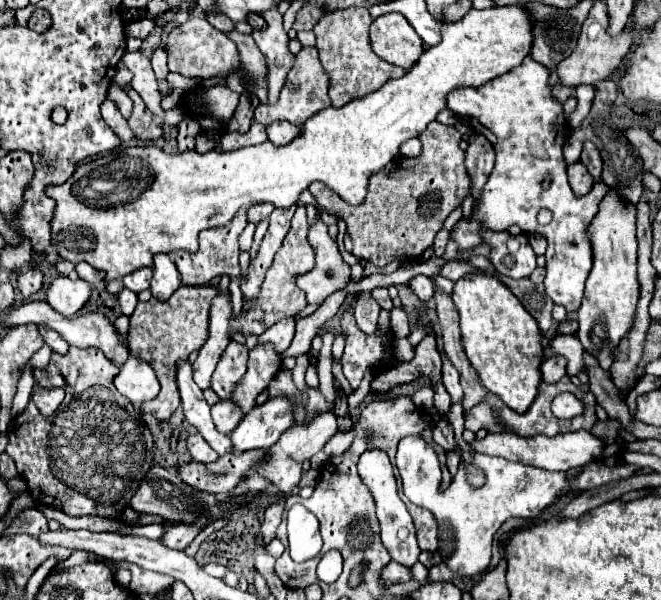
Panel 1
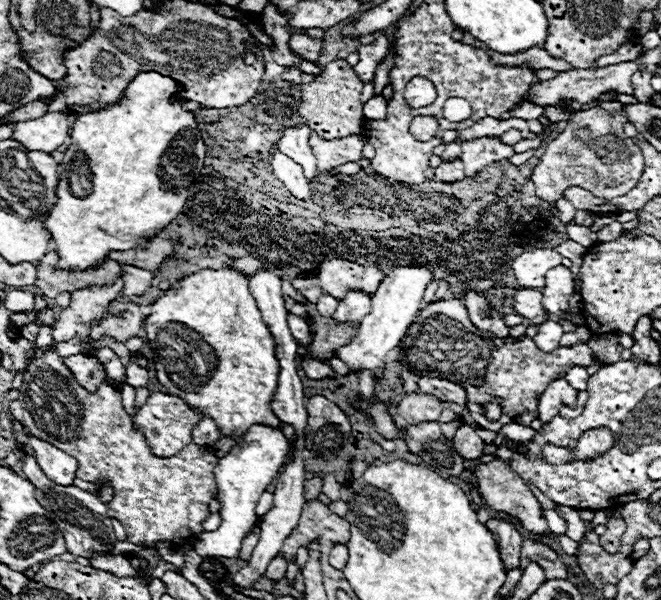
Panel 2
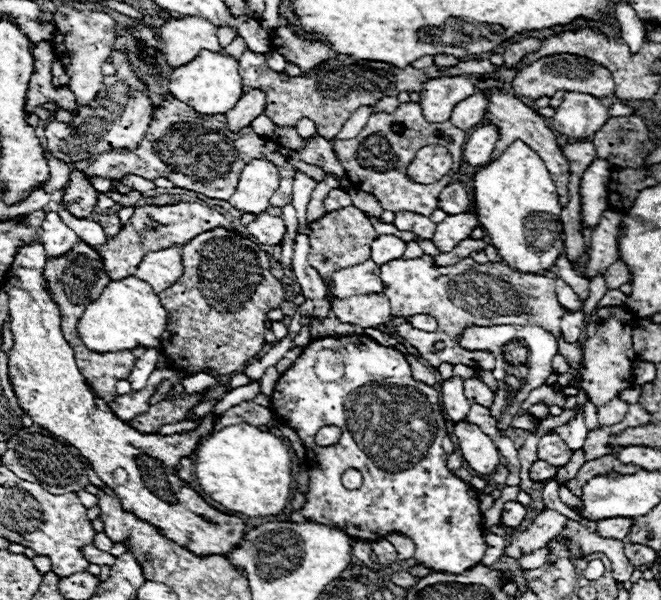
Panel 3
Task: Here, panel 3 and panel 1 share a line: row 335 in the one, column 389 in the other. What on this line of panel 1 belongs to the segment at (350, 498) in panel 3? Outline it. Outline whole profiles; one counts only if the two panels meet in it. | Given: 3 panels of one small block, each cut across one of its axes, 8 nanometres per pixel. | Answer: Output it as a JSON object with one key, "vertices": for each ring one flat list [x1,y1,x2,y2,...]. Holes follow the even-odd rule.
{"vertices":[[346,310,342,316,342,332,348,336,348,340,346,340,346,348,344,348,340,362,342,362,344,374,350,376,352,388,356,390,368,364,376,368,380,368,380,364,382,368,390,366,390,360,388,360,390,352,384,350,380,332,368,336,362,330,358,330,352,310]]}

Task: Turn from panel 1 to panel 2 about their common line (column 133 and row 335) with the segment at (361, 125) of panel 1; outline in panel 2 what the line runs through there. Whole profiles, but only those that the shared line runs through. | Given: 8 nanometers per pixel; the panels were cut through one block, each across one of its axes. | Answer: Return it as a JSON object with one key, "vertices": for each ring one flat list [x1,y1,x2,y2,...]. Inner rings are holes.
{"vertices":[[204,268,180,278,172,288,158,296,154,304,150,304,150,314,146,316,146,334,148,346,160,358,154,364,158,382,166,386,170,394,184,398,198,412,212,416,224,436,240,438,252,424,280,424,270,410,270,398,278,386,280,372,276,360,276,342,256,306,256,300,252,298,248,276,234,268],[178,324,190,332,178,332],[186,342,188,346,180,346],[202,342,208,342,212,348,202,348]]}

